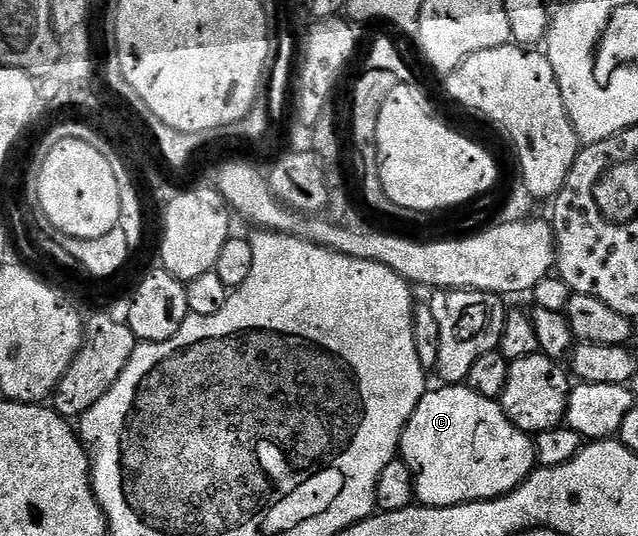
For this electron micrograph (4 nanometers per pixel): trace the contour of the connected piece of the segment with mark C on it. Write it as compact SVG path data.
M465 383L423 394L402 431L400 458L412 470L414 494L424 508L497 500L519 488L536 468L533 439L506 417L498 400L476 394Z

